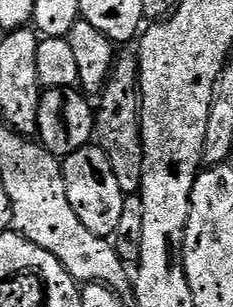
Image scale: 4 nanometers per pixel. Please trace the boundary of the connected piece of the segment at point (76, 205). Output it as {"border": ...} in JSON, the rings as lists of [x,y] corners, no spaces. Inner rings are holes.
{"border":[[[90,145],[64,156],[61,171],[65,174],[65,187],[75,213],[79,213],[79,221],[83,221],[91,233],[113,237],[125,219],[127,196],[119,185],[119,177],[115,177],[111,157],[104,146]]]}

